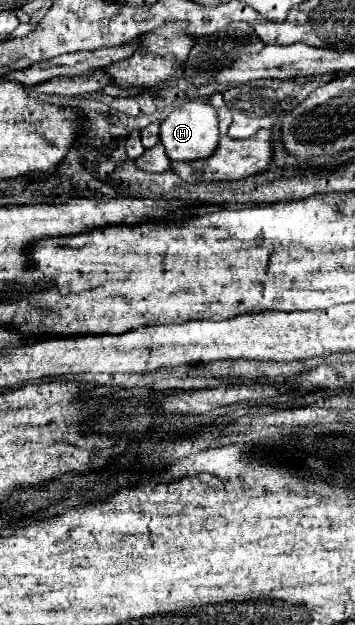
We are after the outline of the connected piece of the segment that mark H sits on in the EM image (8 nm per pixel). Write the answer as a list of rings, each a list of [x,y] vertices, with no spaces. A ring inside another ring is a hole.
[[[186,101],[176,107],[160,125],[160,143],[166,149],[170,161],[196,161],[210,157],[218,139],[218,113],[212,105],[202,101]]]

